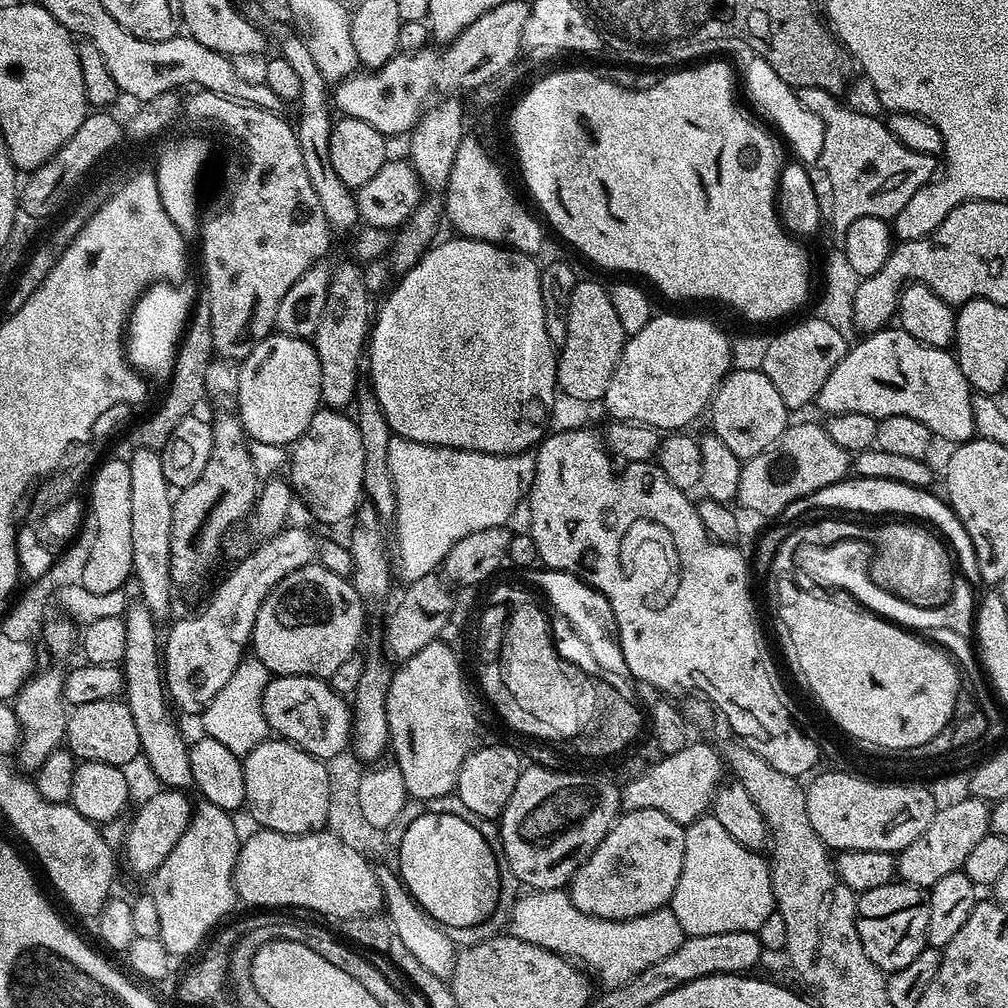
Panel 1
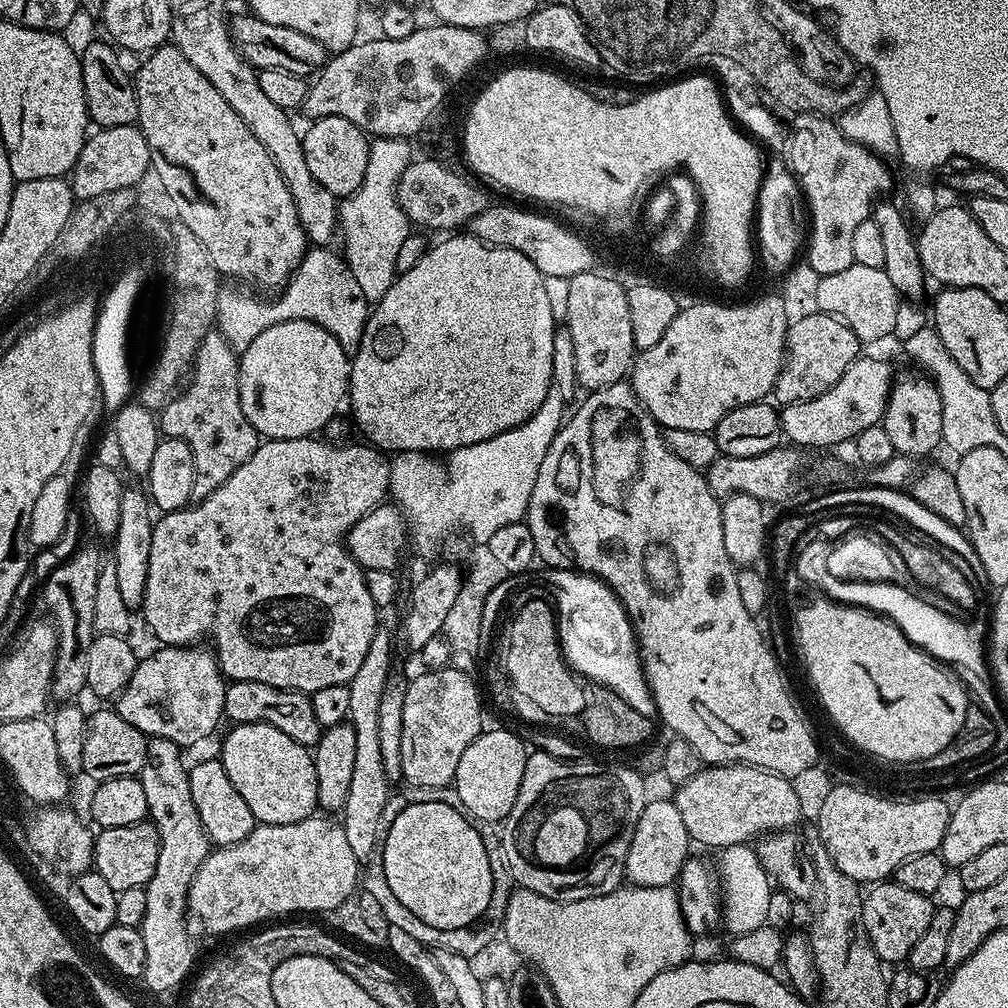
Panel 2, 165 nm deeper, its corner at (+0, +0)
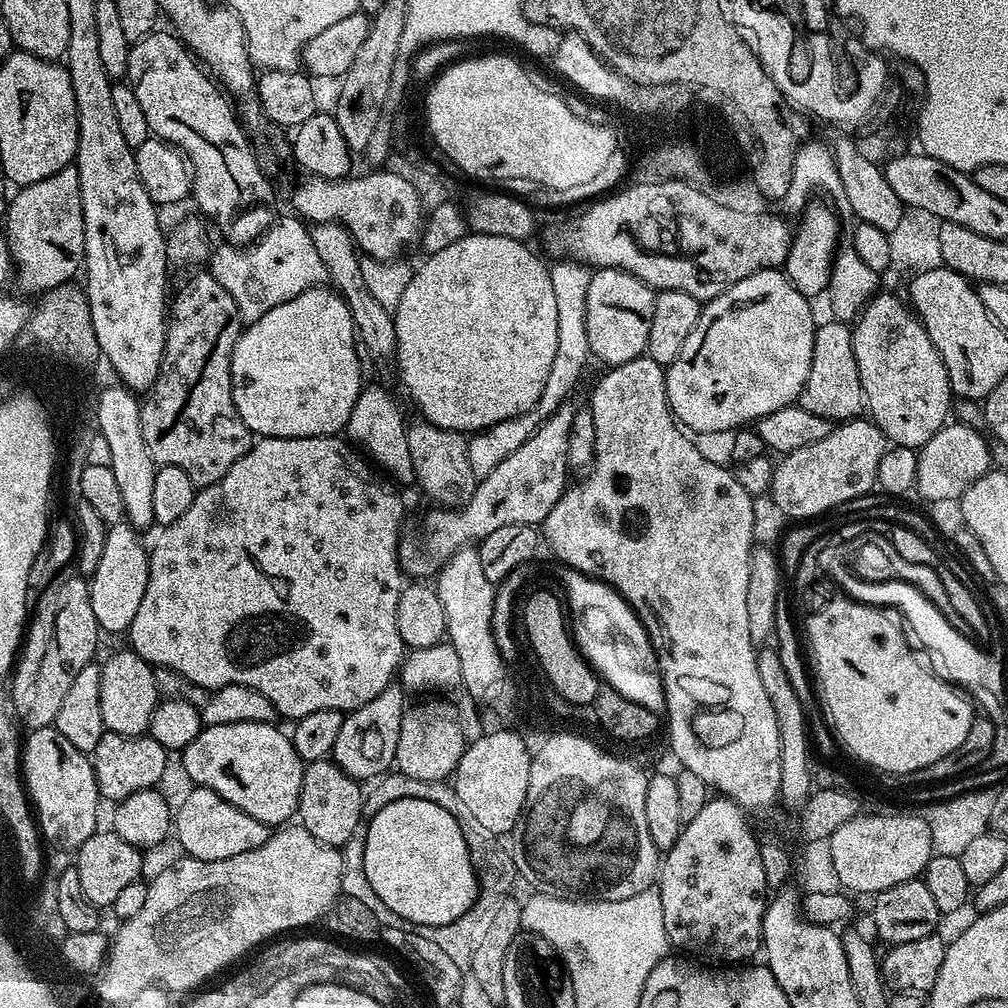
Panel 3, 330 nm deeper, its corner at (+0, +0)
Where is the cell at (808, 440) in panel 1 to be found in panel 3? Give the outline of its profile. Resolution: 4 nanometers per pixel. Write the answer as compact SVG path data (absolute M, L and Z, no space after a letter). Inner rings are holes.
M949 422L934 434L934 438L930 438L930 442L919 449L915 487L917 494L937 504L959 500L965 490L991 469L993 463L991 445L987 444L976 429L978 428L969 423Z

